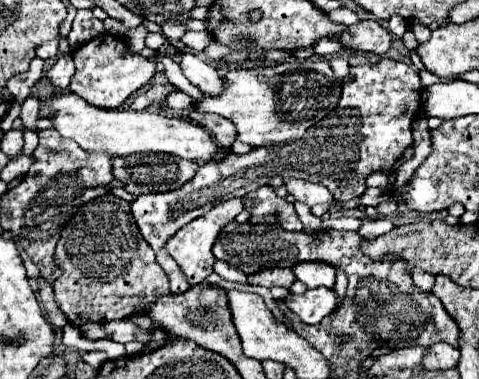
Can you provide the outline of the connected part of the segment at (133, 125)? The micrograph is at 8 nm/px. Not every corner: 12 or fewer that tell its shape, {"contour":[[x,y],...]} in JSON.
{"contour":[[76,94],[40,116],[90,154],[166,152],[208,162],[214,136],[186,118],[102,110]]}

